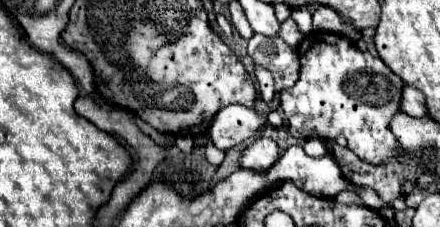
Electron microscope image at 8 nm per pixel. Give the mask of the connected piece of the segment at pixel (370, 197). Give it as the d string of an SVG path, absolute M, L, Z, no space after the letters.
M349 186L349 188L355 188L355 190L359 192L359 196L361 196L361 200L365 202L365 206L371 208L371 210L381 210L381 206L385 204L385 202L379 198L379 194L373 192L373 190L369 190L369 188L357 188L357 186Z

